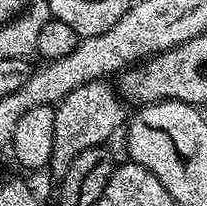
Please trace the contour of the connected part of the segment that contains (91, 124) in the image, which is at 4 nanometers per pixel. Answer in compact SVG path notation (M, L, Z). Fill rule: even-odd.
M100 80L81 84L69 92L60 102L55 103L53 116L53 154L50 169L56 172L66 170L81 152L94 146L103 146L115 133L124 129L129 118L129 106L119 96L119 91L110 81Z

